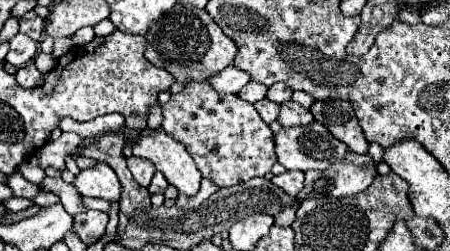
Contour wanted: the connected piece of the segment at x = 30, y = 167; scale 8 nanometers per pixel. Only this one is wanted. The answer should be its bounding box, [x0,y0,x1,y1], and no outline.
[20,156,46,188]

